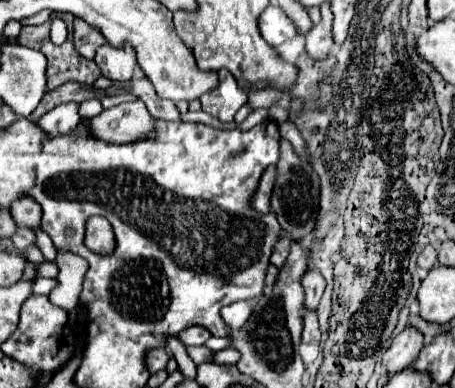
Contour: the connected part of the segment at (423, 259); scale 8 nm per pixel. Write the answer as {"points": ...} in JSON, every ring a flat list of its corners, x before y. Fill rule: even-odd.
{"points":[[432,245,424,247,424,251,422,251,422,253,420,253,420,257,418,257,418,265,420,265,422,269,426,269,426,271,430,271,432,267,436,267,436,265,438,265,436,249,434,249],[420,263,422,263,422,265,420,265]]}

